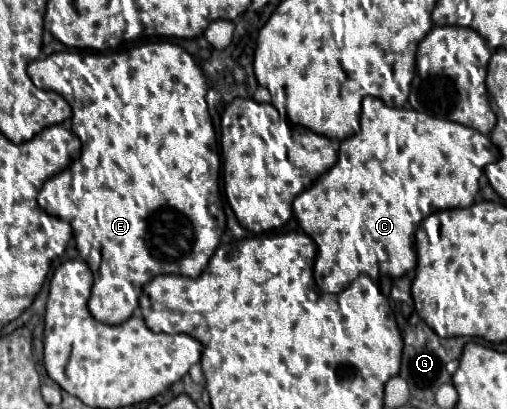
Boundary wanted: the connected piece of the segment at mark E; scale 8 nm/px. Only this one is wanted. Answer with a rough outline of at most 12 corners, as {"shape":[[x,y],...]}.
{"shape":[[181,46],[55,52],[81,157],[37,202],[121,324],[227,219]]}

